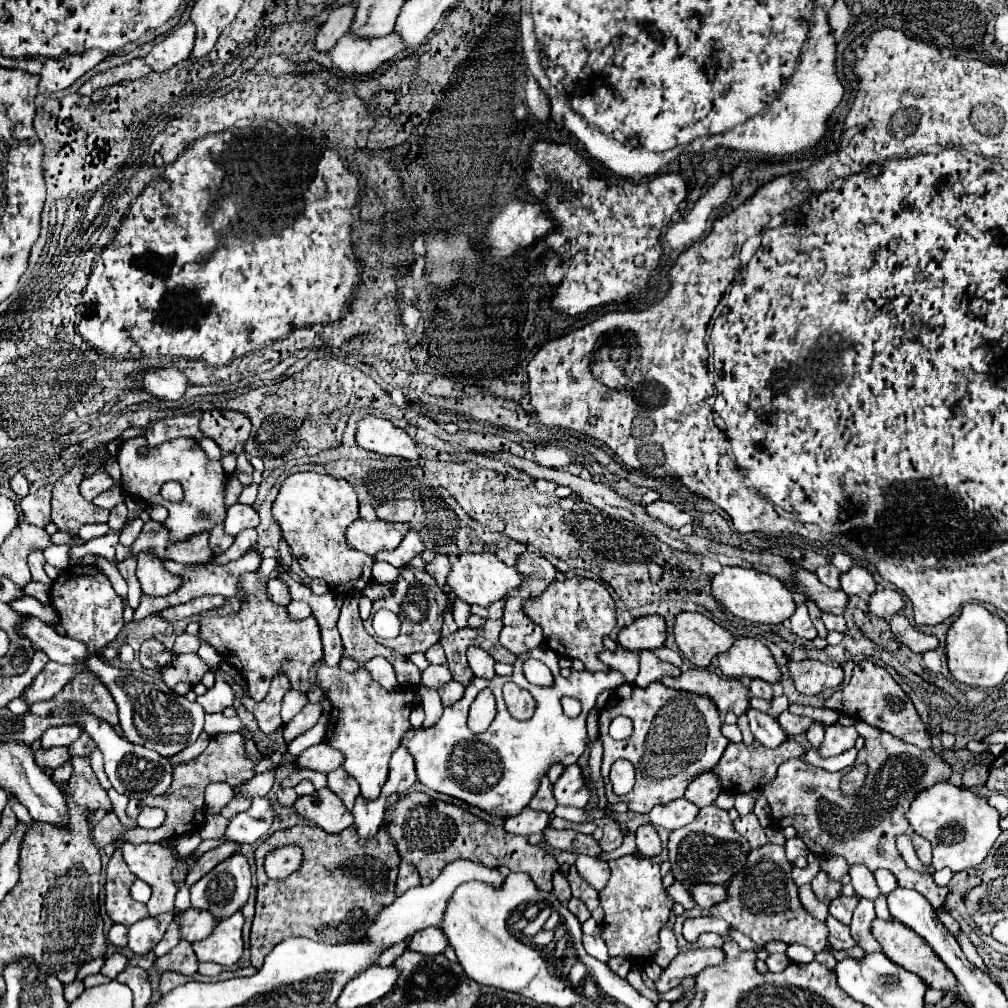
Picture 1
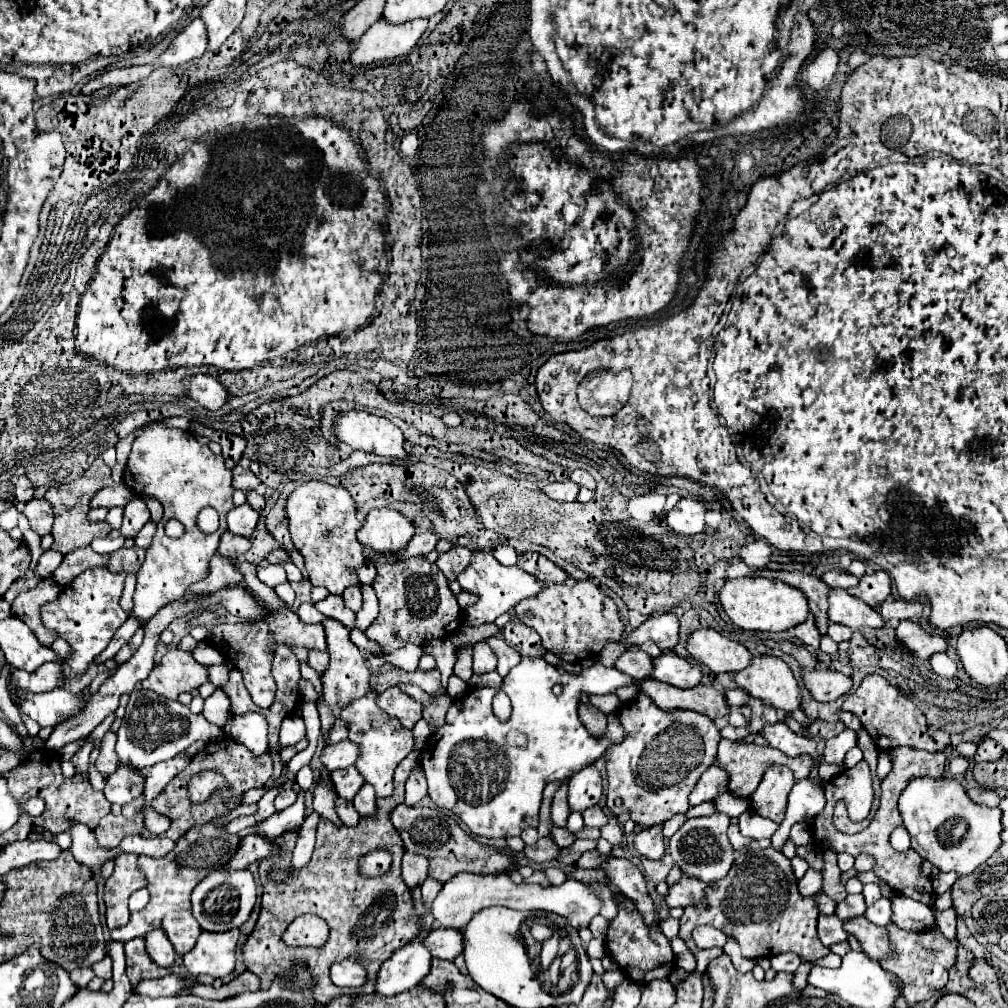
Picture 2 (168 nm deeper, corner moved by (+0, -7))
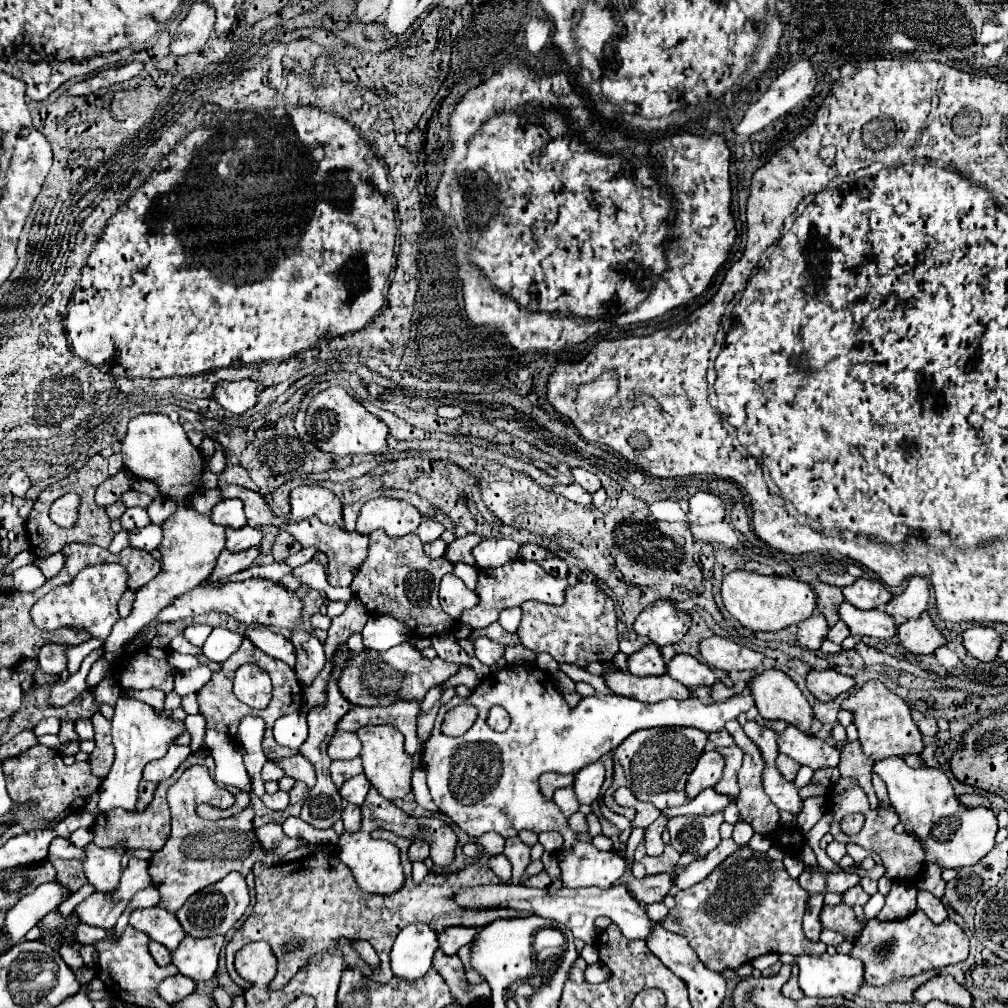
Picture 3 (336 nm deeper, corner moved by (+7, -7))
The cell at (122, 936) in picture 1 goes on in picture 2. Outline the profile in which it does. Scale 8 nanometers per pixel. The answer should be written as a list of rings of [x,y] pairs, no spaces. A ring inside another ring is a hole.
[[[137,936],[129,942],[125,942],[125,956],[127,956],[127,978],[131,986],[139,984],[145,978],[163,978],[171,974],[169,968],[157,966],[145,950],[145,936]]]

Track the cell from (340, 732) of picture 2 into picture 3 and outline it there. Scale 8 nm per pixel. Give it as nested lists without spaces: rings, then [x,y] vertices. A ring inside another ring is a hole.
[[[396,700],[388,706],[376,706],[376,708],[352,706],[350,712],[336,724],[336,728],[356,732],[356,728],[366,724],[390,724],[406,736],[406,752],[412,756],[422,748],[422,742],[416,734],[418,714],[420,714],[418,700]]]

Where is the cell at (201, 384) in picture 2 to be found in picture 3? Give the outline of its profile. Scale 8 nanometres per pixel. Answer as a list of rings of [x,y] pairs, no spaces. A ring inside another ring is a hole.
[[[240,380],[240,382],[220,382],[214,388],[214,400],[220,404],[224,410],[232,414],[242,414],[250,406],[256,404],[256,394],[258,394],[258,384],[252,380]]]

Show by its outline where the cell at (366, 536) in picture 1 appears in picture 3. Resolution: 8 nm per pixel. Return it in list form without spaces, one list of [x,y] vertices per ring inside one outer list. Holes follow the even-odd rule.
[[[380,496],[368,500],[362,506],[356,522],[356,532],[368,536],[376,530],[382,530],[390,538],[402,538],[410,532],[416,532],[420,522],[422,522],[420,512],[410,504]]]

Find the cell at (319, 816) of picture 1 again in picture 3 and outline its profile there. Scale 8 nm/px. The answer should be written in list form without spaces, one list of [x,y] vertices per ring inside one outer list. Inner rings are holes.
[[[342,800],[342,822],[344,822],[346,832],[358,832],[360,822],[362,822],[360,808],[356,808],[354,804],[348,804],[346,800]]]

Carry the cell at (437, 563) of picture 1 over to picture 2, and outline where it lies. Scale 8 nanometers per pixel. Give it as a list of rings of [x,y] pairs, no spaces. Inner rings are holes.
[[[453,546],[449,552],[441,554],[435,564],[447,576],[447,580],[455,580],[457,574],[461,574],[467,568],[467,564],[471,562],[471,554],[473,554],[471,548]]]

